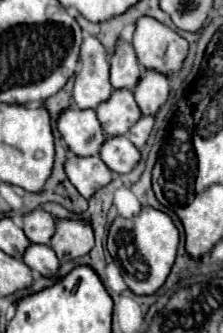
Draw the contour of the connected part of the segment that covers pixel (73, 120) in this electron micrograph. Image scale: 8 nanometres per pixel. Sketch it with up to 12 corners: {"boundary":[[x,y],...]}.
{"boundary":[[70,106],[56,126],[78,156],[98,154],[106,138],[94,110]]}

